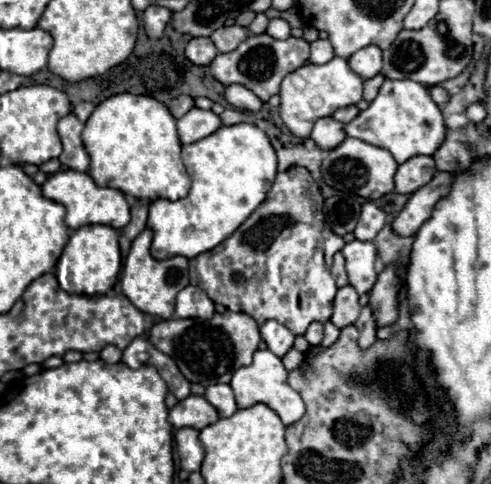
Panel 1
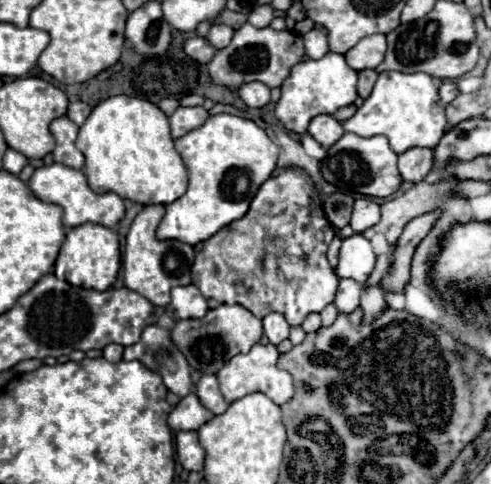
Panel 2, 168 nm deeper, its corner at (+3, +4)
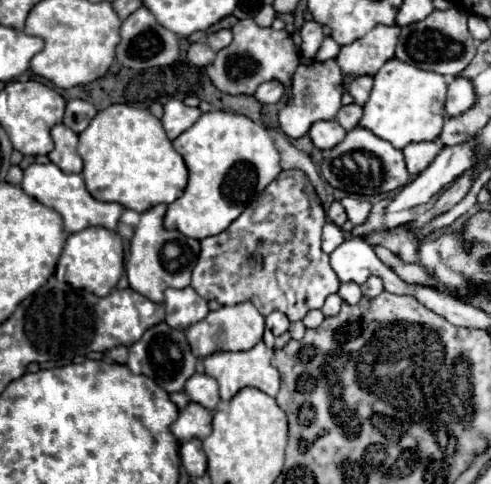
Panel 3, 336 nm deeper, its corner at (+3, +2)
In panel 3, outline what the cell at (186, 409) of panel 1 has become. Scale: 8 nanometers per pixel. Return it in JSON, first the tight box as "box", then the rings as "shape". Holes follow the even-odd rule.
{"box":[171,402,213,440],"shape":[[[189,402],[187,408],[179,412],[179,418],[171,424],[171,432],[177,436],[177,440],[205,438],[211,434],[211,418],[213,412],[209,412],[201,404]]]}

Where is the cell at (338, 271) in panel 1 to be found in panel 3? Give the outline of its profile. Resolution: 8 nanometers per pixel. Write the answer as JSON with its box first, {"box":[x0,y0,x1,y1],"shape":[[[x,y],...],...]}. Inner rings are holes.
{"box":[323,222,345,254],"shape":[[[327,222],[323,228],[323,252],[331,254],[337,246],[341,246],[345,242],[345,234],[339,226]]]}

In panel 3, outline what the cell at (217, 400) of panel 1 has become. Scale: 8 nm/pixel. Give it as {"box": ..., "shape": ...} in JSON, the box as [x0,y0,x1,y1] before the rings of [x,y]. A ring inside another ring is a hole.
{"box":[185,374,221,412],"shape":[[[193,374],[185,384],[185,392],[193,402],[205,406],[211,412],[215,412],[217,404],[221,402],[217,382],[215,378],[209,378],[207,374]]]}

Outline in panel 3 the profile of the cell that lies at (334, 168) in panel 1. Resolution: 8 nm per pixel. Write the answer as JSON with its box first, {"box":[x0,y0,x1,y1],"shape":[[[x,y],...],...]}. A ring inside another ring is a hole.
{"box":[321,128,409,196],"shape":[[[353,128],[347,132],[345,140],[341,144],[337,144],[333,150],[327,152],[327,156],[323,158],[323,164],[321,164],[321,174],[323,178],[333,186],[333,188],[339,188],[339,190],[345,190],[349,194],[359,194],[359,196],[371,196],[371,194],[387,194],[387,192],[393,192],[393,190],[399,190],[403,188],[407,182],[409,182],[409,172],[405,168],[405,160],[403,160],[403,152],[401,150],[395,150],[391,142],[387,140],[381,140],[377,138],[375,134],[371,134],[369,130],[365,128]],[[357,152],[363,154],[365,160],[369,160],[367,166],[355,166],[355,170],[351,172],[353,176],[345,176],[343,172],[337,172],[333,170],[333,162],[337,158],[343,158],[347,154],[355,156]]]}

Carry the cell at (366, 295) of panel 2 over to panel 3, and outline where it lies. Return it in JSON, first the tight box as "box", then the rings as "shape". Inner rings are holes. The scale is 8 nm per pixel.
{"box":[361,276,383,298],"shape":[[[371,276],[371,278],[361,286],[361,292],[363,292],[363,296],[367,296],[367,298],[375,298],[377,294],[381,294],[381,292],[383,292],[383,282],[381,282],[381,278]]]}

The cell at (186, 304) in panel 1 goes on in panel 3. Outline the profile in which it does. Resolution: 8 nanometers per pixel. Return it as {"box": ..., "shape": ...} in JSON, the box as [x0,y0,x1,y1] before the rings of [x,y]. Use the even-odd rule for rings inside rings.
{"box":[165,286,209,330],"shape":[[[191,286],[183,290],[167,288],[165,308],[167,308],[165,322],[177,330],[185,330],[209,314],[207,300],[203,300]]]}

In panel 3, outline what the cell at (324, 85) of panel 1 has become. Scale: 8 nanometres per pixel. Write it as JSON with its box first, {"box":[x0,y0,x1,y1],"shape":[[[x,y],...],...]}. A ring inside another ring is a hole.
{"box":[279,60,345,138],"shape":[[[325,60],[325,62],[311,62],[311,64],[301,64],[295,74],[293,74],[293,88],[291,88],[291,100],[281,108],[279,112],[279,126],[281,130],[289,136],[289,138],[301,138],[309,132],[311,124],[317,120],[333,120],[335,114],[339,112],[339,108],[343,106],[341,98],[343,98],[345,86],[343,86],[343,72],[337,66],[335,60]]]}

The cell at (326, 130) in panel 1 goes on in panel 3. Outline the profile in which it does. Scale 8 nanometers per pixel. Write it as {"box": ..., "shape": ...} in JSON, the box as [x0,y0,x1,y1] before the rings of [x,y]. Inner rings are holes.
{"box":[309,120,347,150],"shape":[[[321,120],[315,122],[309,130],[309,136],[313,140],[313,144],[319,150],[329,150],[333,146],[337,146],[343,138],[345,138],[347,130],[337,122],[337,120]]]}

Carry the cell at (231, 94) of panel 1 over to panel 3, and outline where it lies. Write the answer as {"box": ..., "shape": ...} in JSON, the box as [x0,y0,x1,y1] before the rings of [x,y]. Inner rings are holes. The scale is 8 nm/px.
{"box":[253,80,285,104],"shape":[[[273,80],[273,82],[261,84],[253,96],[255,96],[255,100],[261,102],[261,104],[275,104],[275,102],[279,102],[279,98],[283,96],[283,92],[285,92],[285,88],[283,88],[279,82]]]}

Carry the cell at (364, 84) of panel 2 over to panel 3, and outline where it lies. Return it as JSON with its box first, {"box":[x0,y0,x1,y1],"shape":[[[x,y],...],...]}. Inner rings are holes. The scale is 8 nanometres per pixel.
{"box":[347,76,373,106],"shape":[[[359,76],[347,86],[347,92],[355,98],[355,104],[363,106],[371,94],[371,88],[373,88],[373,78],[371,76]]]}

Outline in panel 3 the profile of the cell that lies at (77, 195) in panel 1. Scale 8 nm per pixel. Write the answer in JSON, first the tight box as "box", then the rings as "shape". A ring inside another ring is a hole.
{"box":[21,162,123,234],"shape":[[[51,162],[49,164],[31,164],[29,168],[25,168],[25,176],[23,176],[21,188],[29,196],[33,196],[41,204],[45,204],[47,208],[57,210],[63,216],[67,234],[79,232],[79,230],[89,228],[89,226],[103,226],[107,230],[115,230],[117,224],[119,224],[119,218],[121,218],[121,212],[123,212],[121,204],[95,200],[87,192],[81,174],[67,174],[67,172],[63,172],[59,166],[55,166]]]}

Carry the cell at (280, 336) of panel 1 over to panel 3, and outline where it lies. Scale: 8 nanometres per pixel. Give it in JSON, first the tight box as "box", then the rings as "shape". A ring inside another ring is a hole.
{"box":[265,312,289,336],"shape":[[[271,312],[267,318],[265,318],[265,326],[273,332],[273,336],[281,336],[283,332],[287,332],[289,330],[289,320],[287,320],[287,316],[283,314],[283,312]]]}

